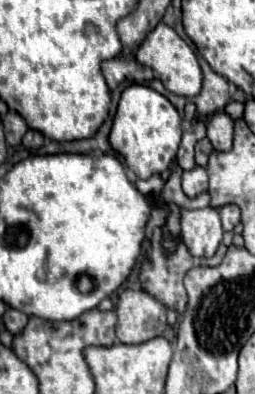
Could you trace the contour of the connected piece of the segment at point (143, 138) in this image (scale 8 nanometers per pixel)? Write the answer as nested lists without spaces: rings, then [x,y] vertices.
[[[130,85],[122,91],[118,111],[110,129],[110,145],[118,155],[124,157],[128,169],[132,169],[140,179],[148,179],[156,173],[166,171],[176,157],[182,137],[180,123],[182,119],[178,111],[164,95],[146,85]]]

